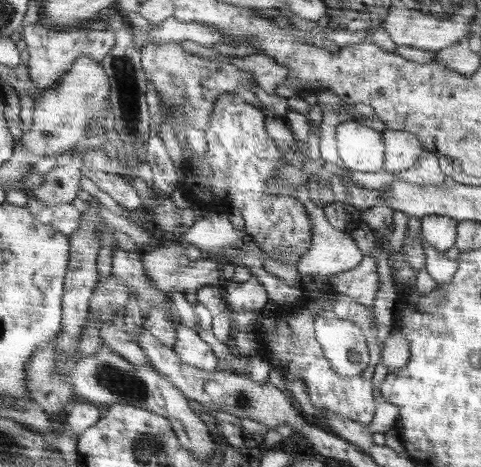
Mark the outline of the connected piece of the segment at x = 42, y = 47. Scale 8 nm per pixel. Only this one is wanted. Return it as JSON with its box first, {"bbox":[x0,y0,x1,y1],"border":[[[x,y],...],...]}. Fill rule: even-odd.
{"bbox":[23,21,118,91],"border":[[[38,21],[24,28],[23,38],[31,52],[30,74],[32,74],[38,88],[46,91],[56,88],[64,80],[64,76],[74,68],[75,63],[84,56],[88,56],[98,63],[103,63],[116,47],[118,35],[117,31],[108,28],[104,30],[58,29],[50,28],[46,23]]]}

